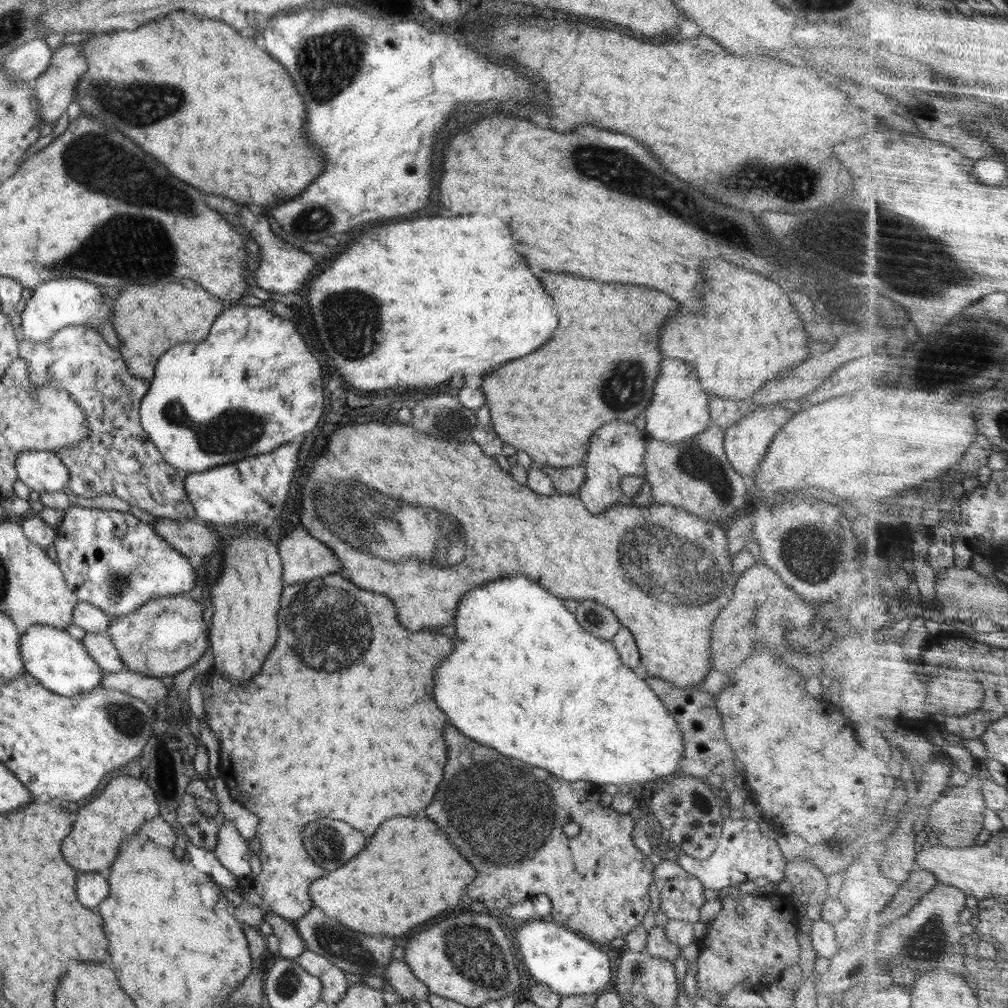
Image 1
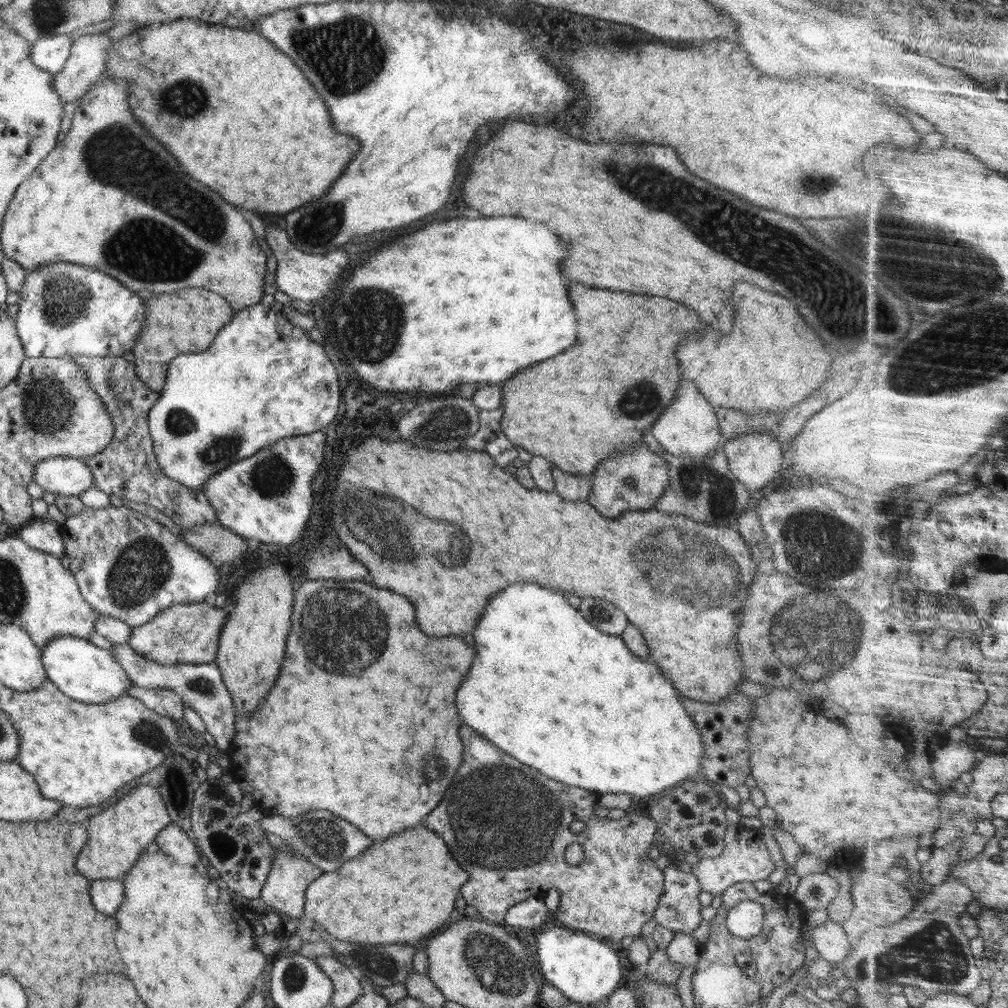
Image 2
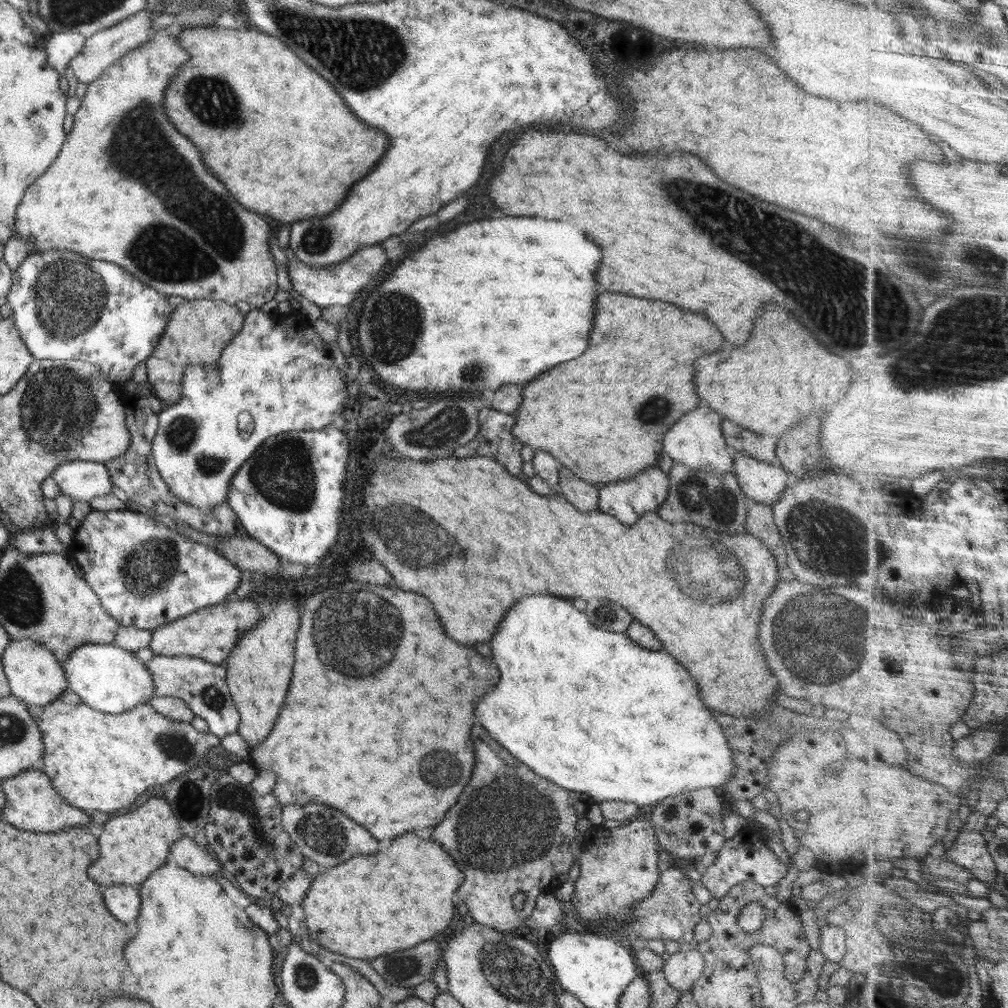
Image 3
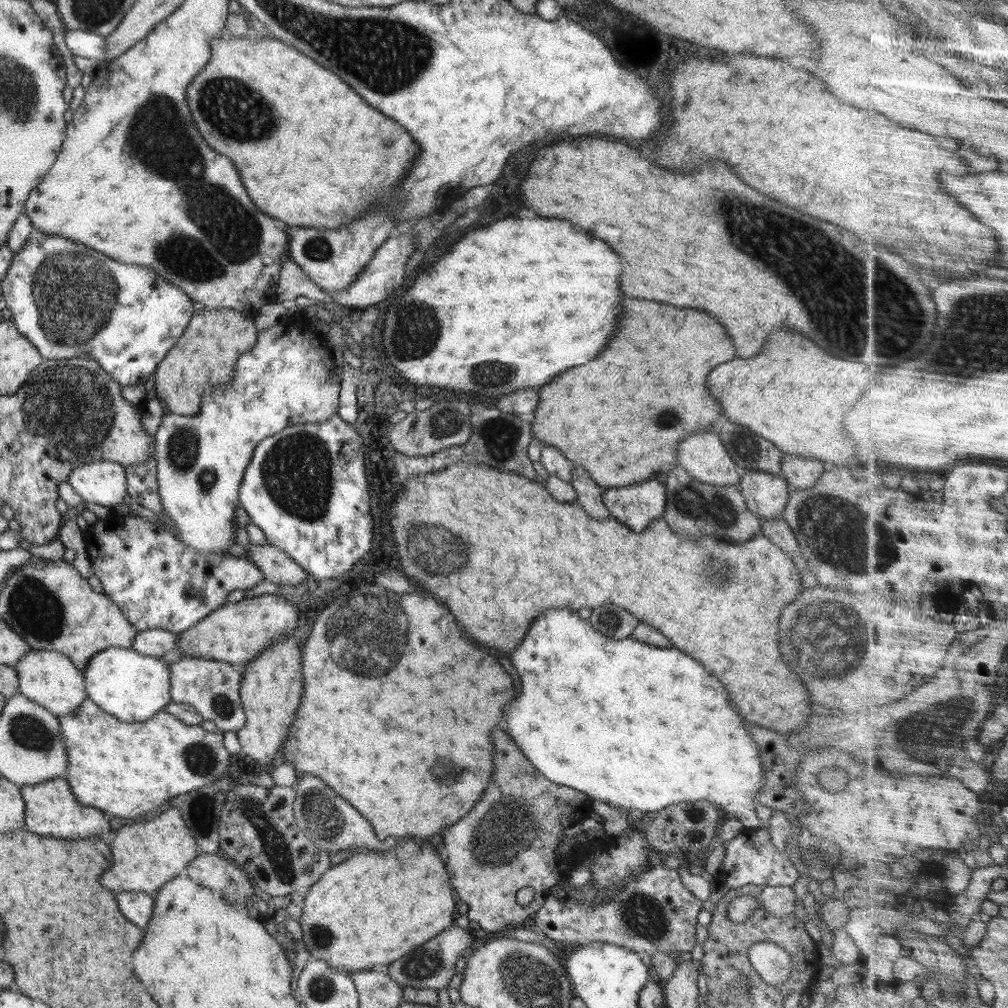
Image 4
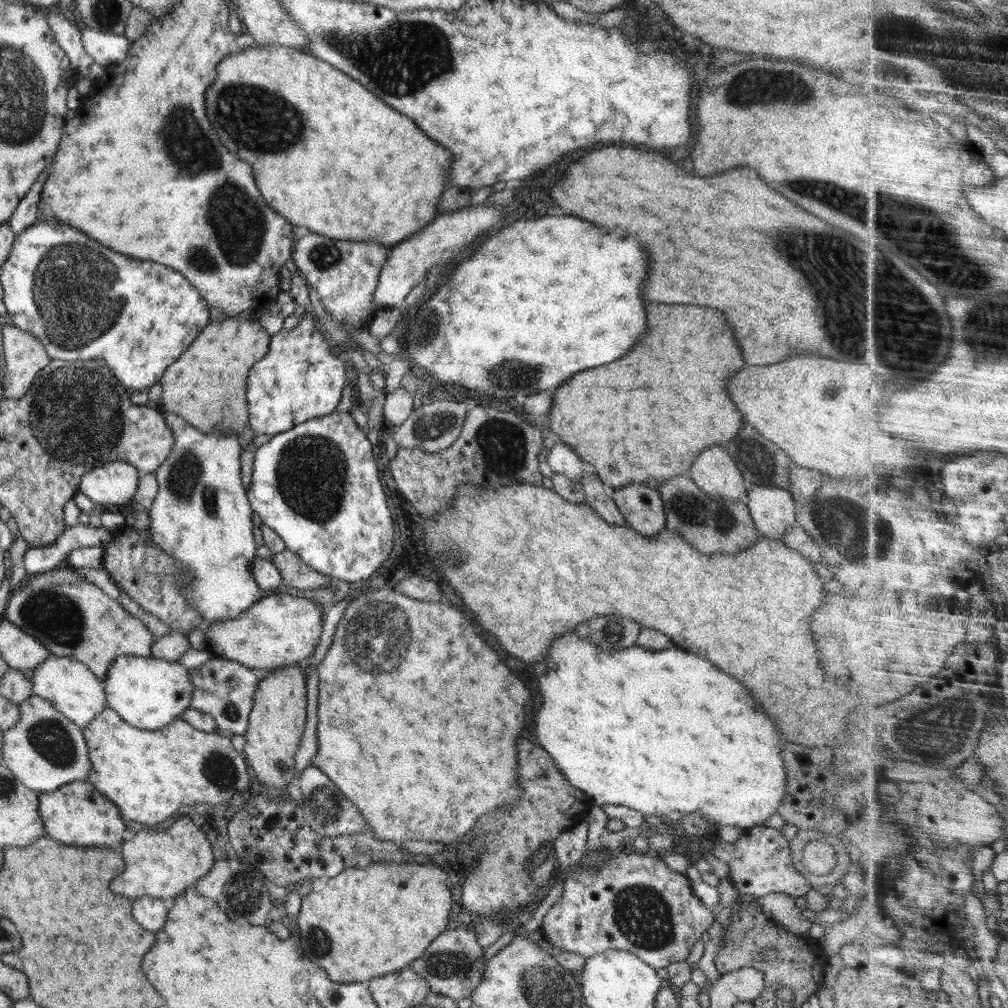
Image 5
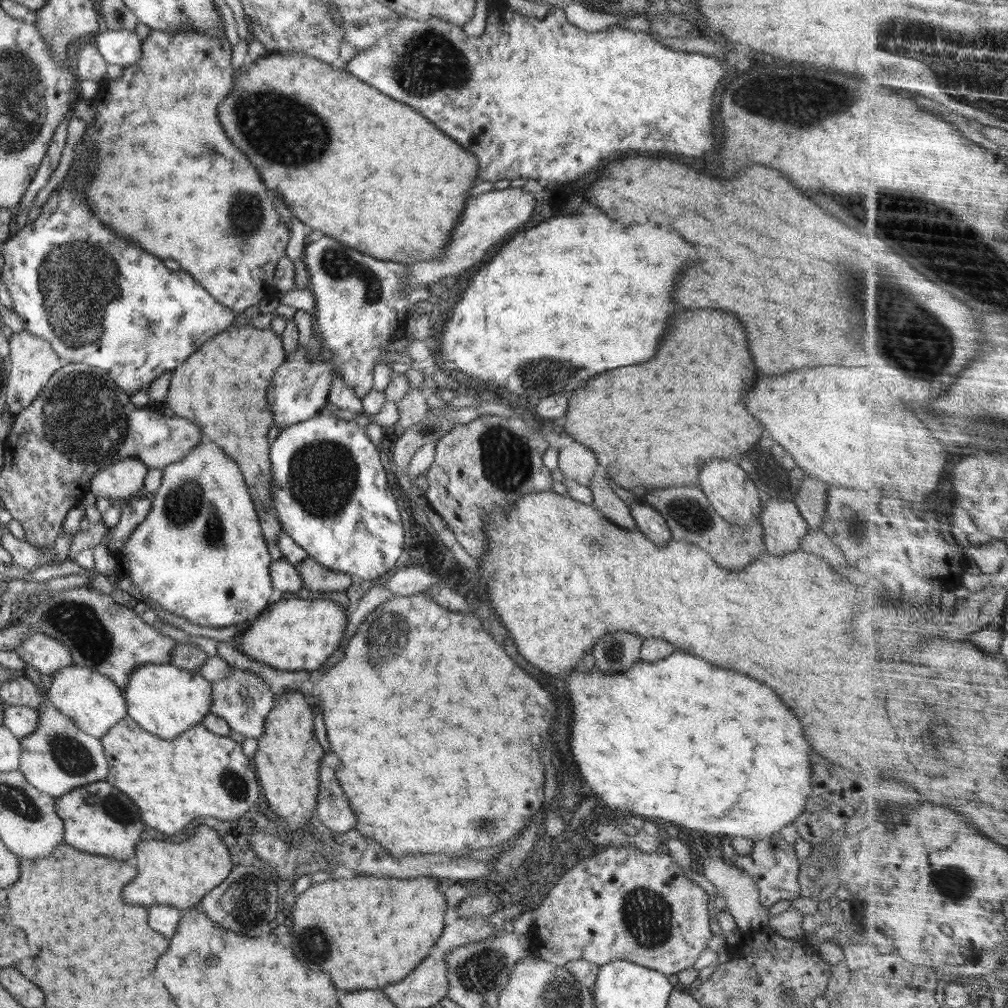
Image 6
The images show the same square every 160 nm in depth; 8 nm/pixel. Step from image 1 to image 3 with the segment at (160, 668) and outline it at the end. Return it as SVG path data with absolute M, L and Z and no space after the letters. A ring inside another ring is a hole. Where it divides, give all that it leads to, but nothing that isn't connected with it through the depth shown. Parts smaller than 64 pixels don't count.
M240 599L237 602L222 601L210 607L204 607L187 614L171 623L163 624L152 631L149 649L155 655L190 656L200 658L211 664L222 665L227 660L235 642L247 630L257 627L262 612L252 599Z

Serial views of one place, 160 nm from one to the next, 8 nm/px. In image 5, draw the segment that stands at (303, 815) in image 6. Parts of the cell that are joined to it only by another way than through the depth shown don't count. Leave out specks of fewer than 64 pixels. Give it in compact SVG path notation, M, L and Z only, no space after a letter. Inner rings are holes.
M298 665L272 669L263 676L255 690L248 728L243 734L246 739L243 752L250 772L265 788L278 788L282 796L287 796L284 789L297 778L295 754L306 724L306 681Z

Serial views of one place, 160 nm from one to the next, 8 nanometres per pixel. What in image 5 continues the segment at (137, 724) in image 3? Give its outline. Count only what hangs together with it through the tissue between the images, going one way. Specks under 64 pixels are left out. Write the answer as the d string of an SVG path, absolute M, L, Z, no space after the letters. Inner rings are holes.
M106 707L81 731L89 746L91 762L87 781L120 809L125 821L135 820L152 826L172 818L180 806L208 804L218 807L230 802L236 793L246 796L250 793L253 779L250 766L247 759L236 752L231 740L216 732L192 728L192 725L181 718L158 730L144 730L128 724L115 710Z

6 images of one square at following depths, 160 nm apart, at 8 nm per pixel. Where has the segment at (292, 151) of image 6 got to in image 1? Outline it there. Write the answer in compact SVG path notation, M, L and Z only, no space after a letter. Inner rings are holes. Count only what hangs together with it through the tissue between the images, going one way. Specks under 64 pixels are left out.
M188 11L172 12L168 16L160 16L156 20L150 20L148 24L142 24L134 32L114 32L106 36L87 38L78 45L78 48L82 50L82 55L86 60L86 72L76 86L74 98L82 106L82 112L86 112L86 115L90 114L92 119L102 120L108 128L116 128L118 132L134 140L144 152L160 160L166 166L166 170L178 180L184 180L186 184L192 184L194 188L200 188L202 192L208 192L208 194L224 194L224 198L230 198L237 204L256 204L256 206L268 208L294 198L316 176L320 176L324 162L320 154L308 146L308 140L304 136L308 104L304 104L304 100L300 98L301 94L296 91L296 86L294 86L296 82L276 59L264 50L260 50L250 38L248 40L242 38L229 24L221 20L200 18Z

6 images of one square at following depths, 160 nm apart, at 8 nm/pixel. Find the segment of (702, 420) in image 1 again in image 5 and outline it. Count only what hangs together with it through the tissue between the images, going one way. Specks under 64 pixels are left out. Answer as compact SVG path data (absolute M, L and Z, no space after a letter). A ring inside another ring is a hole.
M718 446L704 448L704 452L700 452L700 456L694 460L692 470L688 470L688 476L702 492L705 492L713 499L726 499L733 503L746 501L747 483L745 478L742 476L740 469L734 464L731 456Z

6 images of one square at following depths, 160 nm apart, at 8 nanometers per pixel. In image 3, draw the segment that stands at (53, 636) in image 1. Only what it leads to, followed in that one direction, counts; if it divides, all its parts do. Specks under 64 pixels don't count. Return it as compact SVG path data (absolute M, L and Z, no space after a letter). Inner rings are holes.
M83 644L74 649L62 662L69 689L75 692L84 704L96 710L120 714L132 710L138 704L147 703L155 695L152 675L146 665L133 651L114 644Z

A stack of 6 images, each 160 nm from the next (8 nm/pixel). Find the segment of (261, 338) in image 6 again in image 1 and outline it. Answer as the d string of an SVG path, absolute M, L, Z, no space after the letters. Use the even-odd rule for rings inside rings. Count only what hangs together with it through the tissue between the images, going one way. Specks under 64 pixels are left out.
M190 279L164 284L164 286L138 286L122 288L112 302L114 330L120 340L119 351L132 376L150 382L159 356L176 343L199 343L210 332L217 316L226 306L219 296L213 295Z

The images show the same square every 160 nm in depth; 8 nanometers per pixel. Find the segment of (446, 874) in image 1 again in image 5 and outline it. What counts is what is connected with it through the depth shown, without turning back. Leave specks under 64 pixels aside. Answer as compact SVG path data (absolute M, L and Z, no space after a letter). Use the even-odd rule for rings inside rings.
M370 864L370 866L348 867L345 868L339 875L333 876L330 882L320 890L308 893L301 900L301 909L297 916L298 928L300 929L300 944L303 949L303 958L312 960L316 966L324 968L328 972L328 978L332 982L339 983L363 983L376 977L390 974L391 972L399 971L404 966L408 966L413 960L424 954L429 944L447 928L448 918L450 918L450 910L455 908L452 906L452 894L446 888L446 872L440 866L434 864L408 864L408 866L390 866L390 864Z

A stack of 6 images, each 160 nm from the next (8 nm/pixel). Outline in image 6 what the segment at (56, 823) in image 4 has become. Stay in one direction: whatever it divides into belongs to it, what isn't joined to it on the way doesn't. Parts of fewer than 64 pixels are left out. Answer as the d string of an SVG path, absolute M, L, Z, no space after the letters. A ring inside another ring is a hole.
M98 781L76 787L59 797L55 798L55 811L64 823L64 843L77 848L79 851L82 850L82 852L112 856L112 858L118 858L118 860L126 860L126 858L135 856L136 845L143 840L140 834L145 834L148 826L140 818L140 811L129 796L105 781Z

